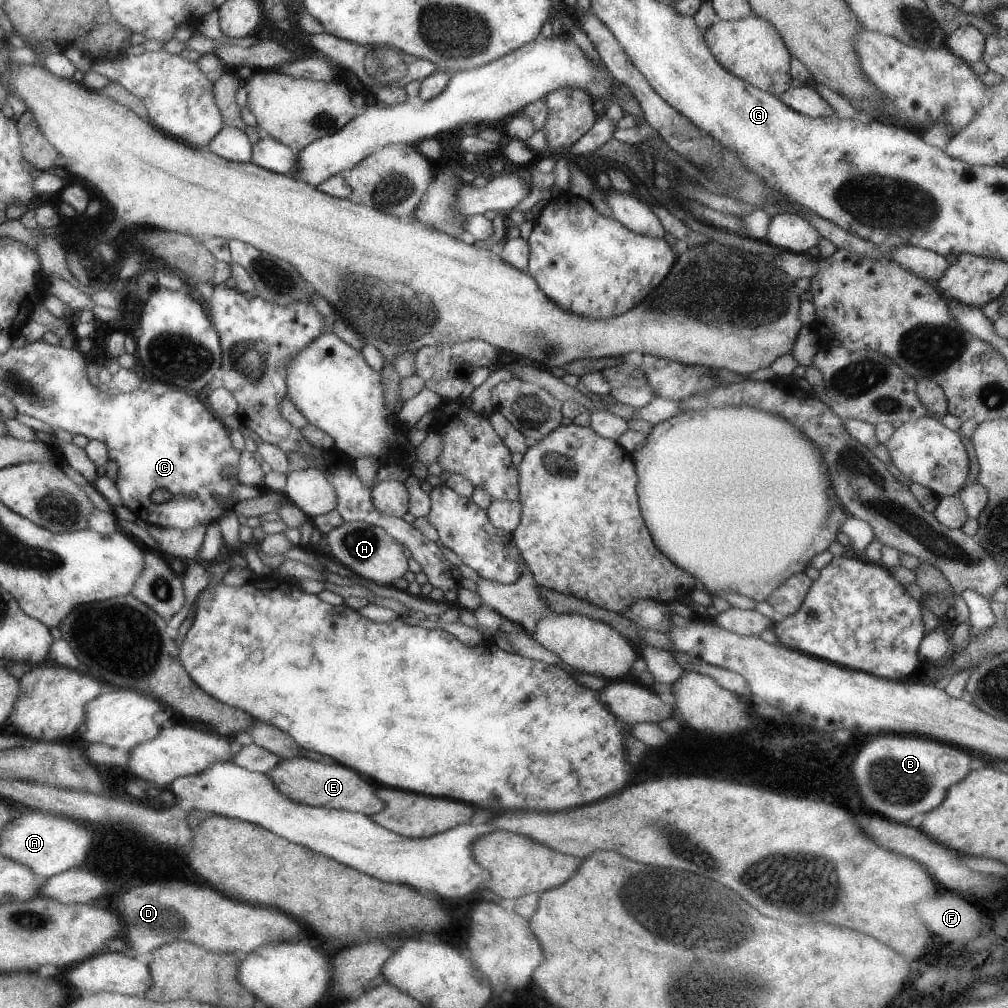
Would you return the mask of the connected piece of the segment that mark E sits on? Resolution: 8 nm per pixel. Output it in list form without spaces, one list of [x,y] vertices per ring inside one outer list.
[[[297,757],[281,759],[265,773],[274,787],[290,801],[310,807],[339,809],[350,813],[359,813],[370,817],[383,808],[383,802],[375,794],[375,785],[357,771],[345,765],[323,764],[318,761]]]

